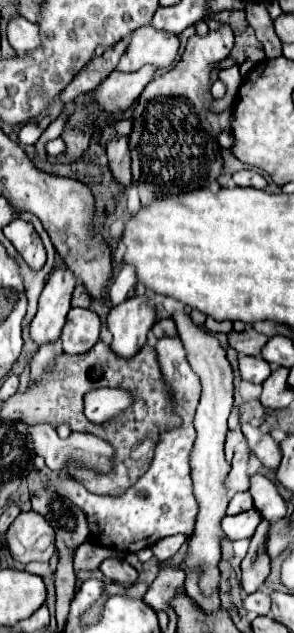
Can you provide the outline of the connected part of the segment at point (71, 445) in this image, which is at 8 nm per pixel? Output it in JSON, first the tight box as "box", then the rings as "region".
{"box":[30,422,114,472],"region":[[[48,422],[30,426],[30,436],[34,452],[46,460],[46,466],[52,472],[64,472],[66,462],[106,472],[110,458],[114,456],[108,442],[84,432],[72,432],[66,440],[62,440]]]}

